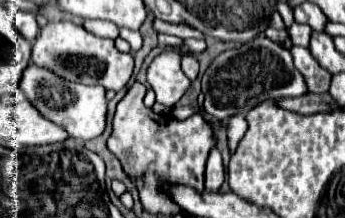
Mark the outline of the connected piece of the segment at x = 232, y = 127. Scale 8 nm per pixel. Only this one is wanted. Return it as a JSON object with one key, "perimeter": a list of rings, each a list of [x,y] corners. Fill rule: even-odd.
{"perimeter":[[[237,114],[230,118],[226,131],[230,154],[233,154],[248,129],[244,115]]]}

